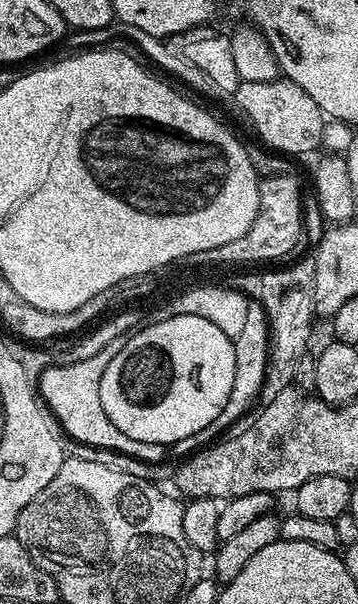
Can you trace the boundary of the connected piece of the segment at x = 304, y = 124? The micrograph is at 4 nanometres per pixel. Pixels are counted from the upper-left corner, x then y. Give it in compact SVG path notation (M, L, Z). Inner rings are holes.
M282 76L271 82L243 82L233 92L232 101L246 113L254 130L274 150L282 154L310 154L322 146L322 133L328 122L320 104L297 84Z

